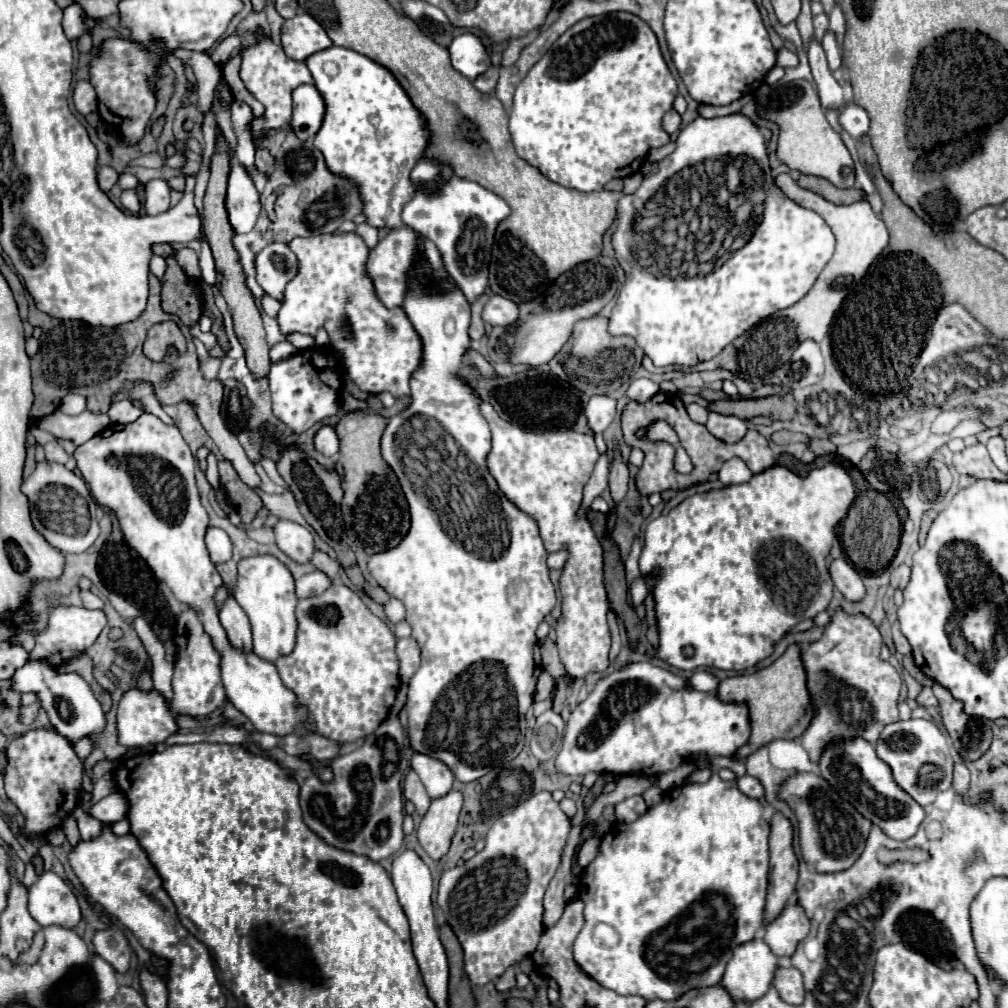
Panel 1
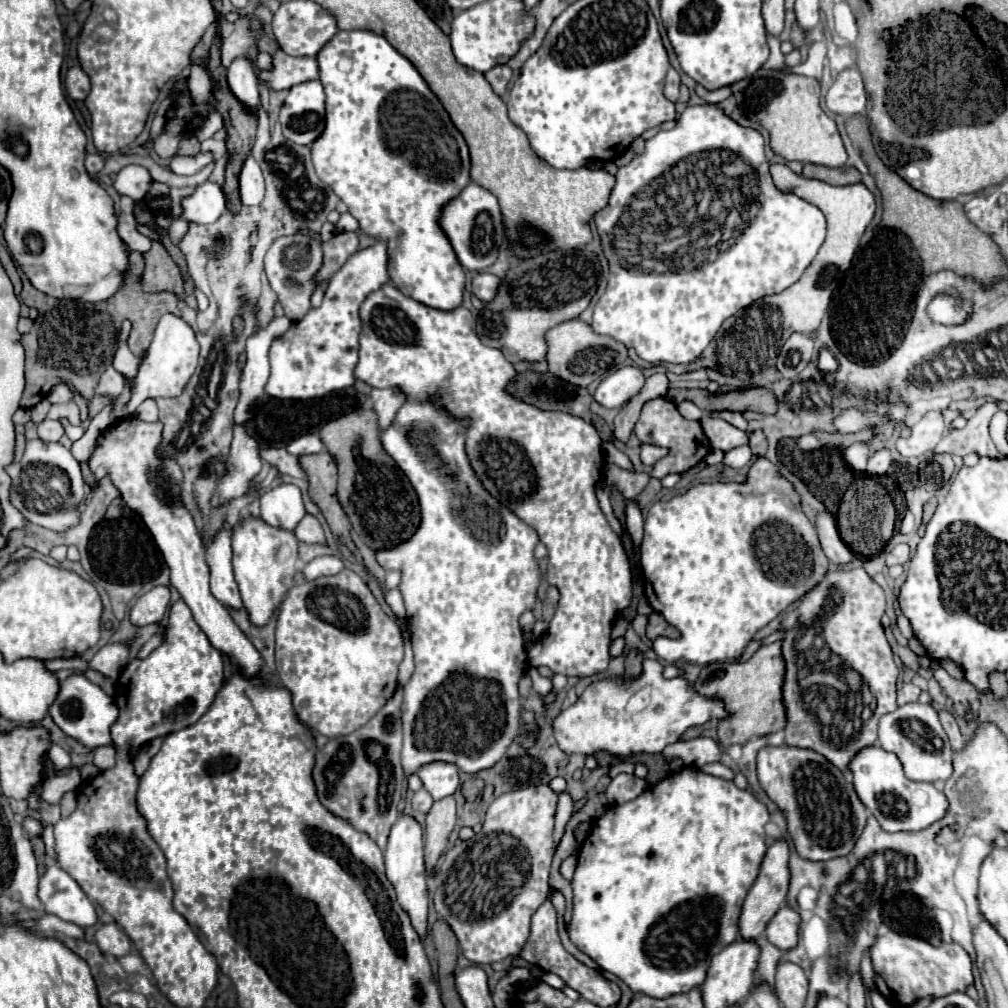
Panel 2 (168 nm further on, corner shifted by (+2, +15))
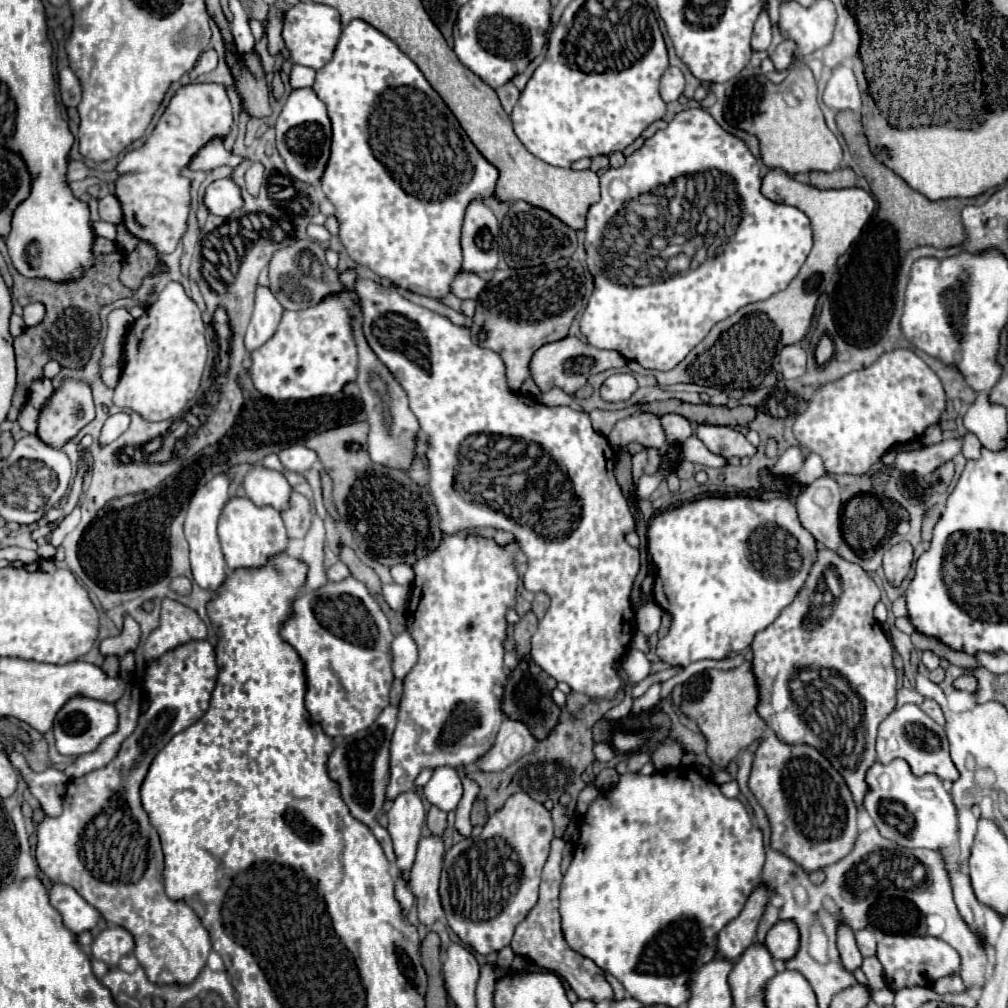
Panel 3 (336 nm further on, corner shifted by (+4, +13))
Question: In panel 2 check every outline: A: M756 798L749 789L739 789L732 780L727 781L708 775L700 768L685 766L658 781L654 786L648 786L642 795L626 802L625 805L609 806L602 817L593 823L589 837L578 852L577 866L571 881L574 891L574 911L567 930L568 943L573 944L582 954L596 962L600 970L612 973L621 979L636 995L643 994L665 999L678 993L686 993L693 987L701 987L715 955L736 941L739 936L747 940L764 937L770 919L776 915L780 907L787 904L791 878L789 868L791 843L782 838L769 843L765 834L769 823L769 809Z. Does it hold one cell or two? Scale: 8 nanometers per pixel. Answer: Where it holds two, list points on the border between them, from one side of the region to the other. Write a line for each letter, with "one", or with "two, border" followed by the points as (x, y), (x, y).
A: two, border (768, 842), (757, 876), (741, 904), (738, 920), (738, 932), (740, 935)

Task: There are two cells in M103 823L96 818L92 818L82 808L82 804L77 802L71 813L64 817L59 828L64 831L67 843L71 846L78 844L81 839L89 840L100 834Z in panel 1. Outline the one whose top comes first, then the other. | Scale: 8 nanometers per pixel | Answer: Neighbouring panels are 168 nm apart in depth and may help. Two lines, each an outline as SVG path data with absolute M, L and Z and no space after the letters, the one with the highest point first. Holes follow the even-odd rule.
M77 802L70 814L78 824L81 839L89 840L100 834L103 823L84 812L81 803Z
M71 814L64 817L59 828L64 831L64 834L67 838L67 843L69 843L71 846L75 846L78 844L78 841L81 840L78 824Z

